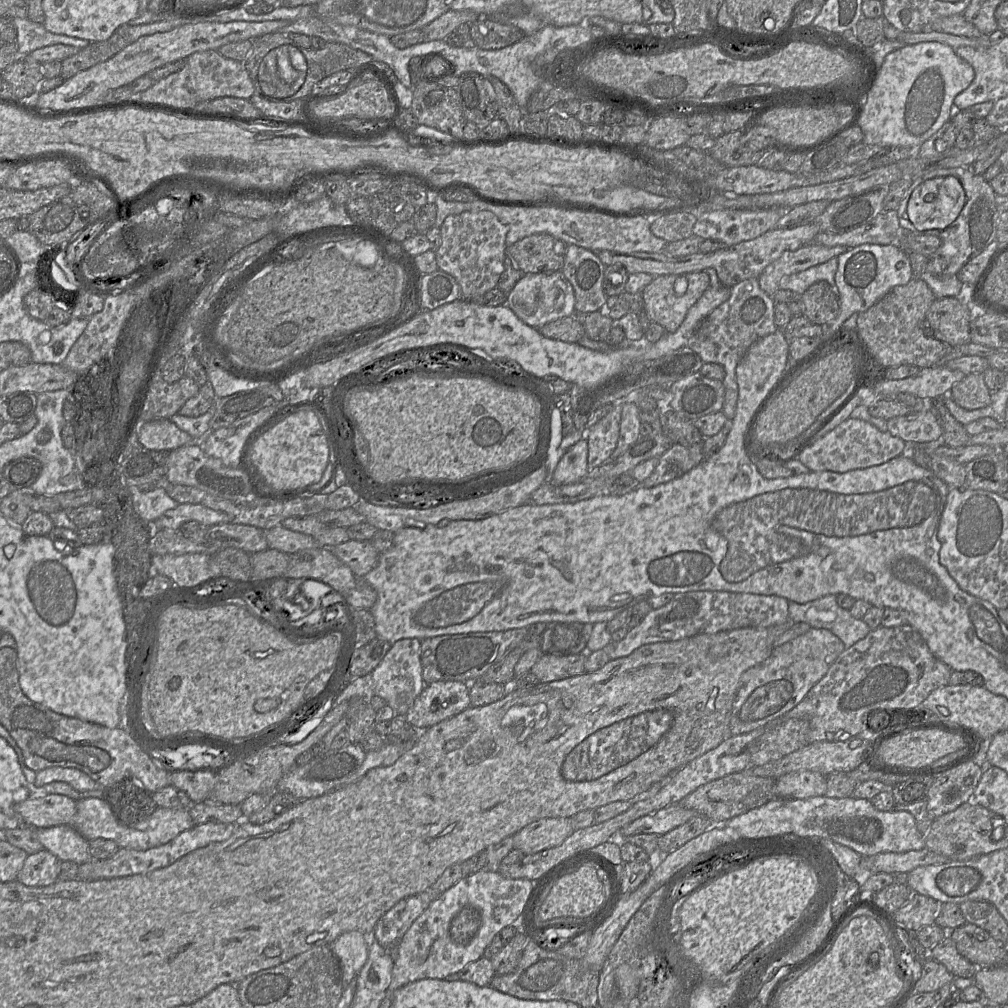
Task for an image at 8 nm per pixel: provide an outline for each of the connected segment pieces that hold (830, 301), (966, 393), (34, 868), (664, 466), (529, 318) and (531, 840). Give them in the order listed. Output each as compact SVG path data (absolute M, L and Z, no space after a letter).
M826 281L811 285L802 295L803 316L823 326L839 314L839 292L835 293Z
M981 373L965 375L961 381L952 386L949 396L966 410L981 409L991 403L991 391Z
M46 849L28 854L16 879L28 886L48 886L59 880L60 863Z
M703 443L689 447L672 444L660 457L653 473L640 485L645 488L680 478L704 460Z
M563 272L523 273L507 294L505 303L527 325L540 328L548 322L575 314L575 292Z
M541 818L513 835L513 848L520 850L524 855L535 854L559 846L573 831L570 818Z

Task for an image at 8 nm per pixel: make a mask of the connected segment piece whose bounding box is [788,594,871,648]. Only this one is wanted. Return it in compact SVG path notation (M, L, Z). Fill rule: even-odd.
M826 595L804 604L789 601L788 610L790 623L803 622L811 627L830 630L846 648L871 631L862 619L854 618L848 609L838 605L836 595Z

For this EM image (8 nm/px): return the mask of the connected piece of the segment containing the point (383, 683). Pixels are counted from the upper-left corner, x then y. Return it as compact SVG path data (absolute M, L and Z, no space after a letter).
M400 639L391 646L381 663L371 673L371 694L386 700L397 715L405 716L415 699L426 687L422 676L420 651L421 640Z

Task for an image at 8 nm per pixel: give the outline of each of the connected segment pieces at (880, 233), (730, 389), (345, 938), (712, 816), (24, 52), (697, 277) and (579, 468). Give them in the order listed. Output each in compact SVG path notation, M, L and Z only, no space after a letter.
M883 209L873 220L852 231L842 234L819 232L812 243L827 247L844 246L846 248L862 244L896 244L901 248L902 236L903 228L899 224L896 210Z
M757 278L743 280L730 288L729 299L701 322L688 341L687 346L700 356L703 363L716 363L724 368L725 397L721 411L729 422L735 415L738 399L736 366L757 340L778 330L774 322L774 307L775 301L760 288Z
M359 931L345 932L331 944L339 961L343 985L356 979L368 959L369 945L370 937Z
M752 766L744 771L732 773L710 781L680 800L681 807L696 811L713 824L722 824L731 818L759 808L777 798L775 779L752 774Z
M14 17L10 20L16 28L18 58L25 57L39 48L55 44L70 45L81 49L89 43L84 39L54 34L48 31L44 24L33 22L28 18Z
M705 271L654 276L651 283L641 292L644 310L650 319L661 325L667 333L674 333L709 285L710 277Z
M581 439L572 445L558 462L551 481L554 484L574 484L588 473L588 442Z

